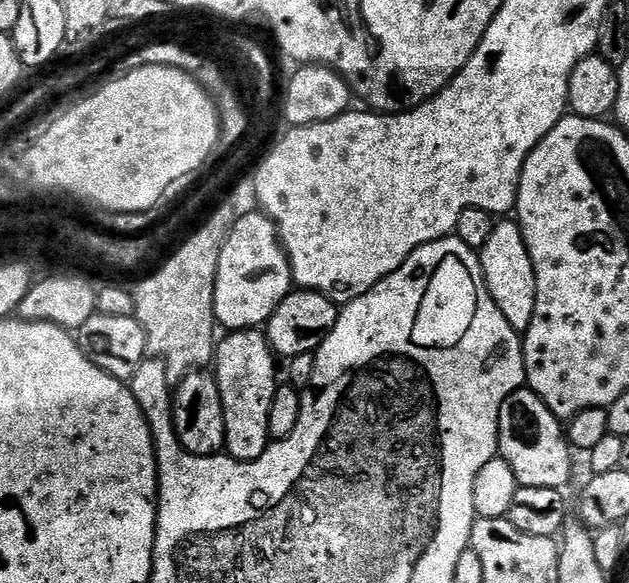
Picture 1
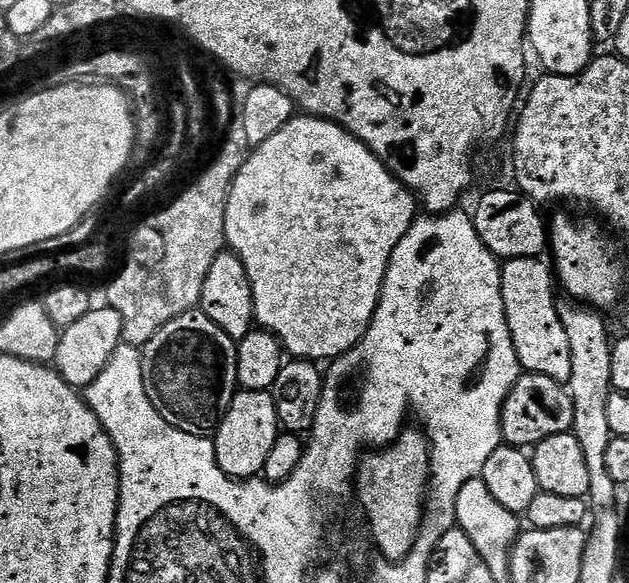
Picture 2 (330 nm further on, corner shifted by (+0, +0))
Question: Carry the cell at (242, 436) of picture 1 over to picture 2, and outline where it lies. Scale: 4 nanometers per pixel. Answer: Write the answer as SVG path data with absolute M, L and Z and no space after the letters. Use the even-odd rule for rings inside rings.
M237 391L236 396L230 402L230 410L226 410L220 428L214 434L218 466L233 480L250 480L259 477L266 466L266 457L270 455L270 449L274 447L274 442L280 435L282 435L280 419L278 410L274 410L274 398L271 391Z

